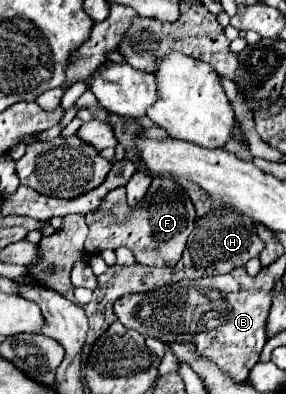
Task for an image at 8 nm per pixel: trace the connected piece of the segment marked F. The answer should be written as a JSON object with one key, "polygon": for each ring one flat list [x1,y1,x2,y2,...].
{"polygon":[[154,177,142,203,138,203,132,209,128,219,126,219,126,189,124,187,110,191,104,197,102,205,98,207,98,211,92,211,86,215,90,233,86,237,84,249,88,255,96,255,102,249,128,247,134,253,136,261,142,265,172,267,182,257,188,235,194,229,194,221,196,221,194,205,188,199,186,191,178,187,172,179]]}

